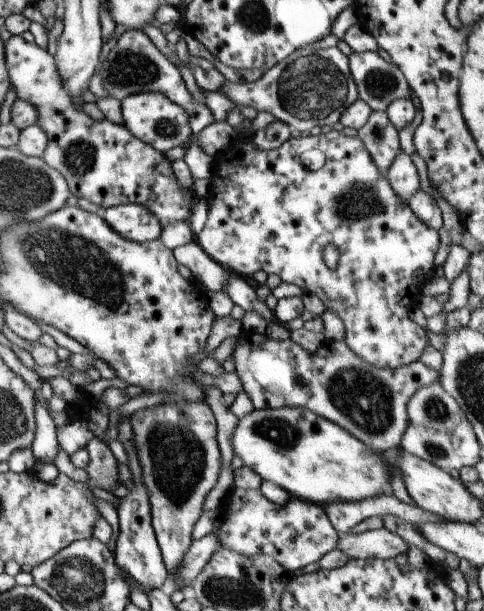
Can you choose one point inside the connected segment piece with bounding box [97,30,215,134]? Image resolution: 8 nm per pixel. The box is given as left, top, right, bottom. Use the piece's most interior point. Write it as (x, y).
(134, 65)

